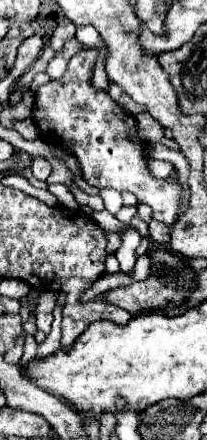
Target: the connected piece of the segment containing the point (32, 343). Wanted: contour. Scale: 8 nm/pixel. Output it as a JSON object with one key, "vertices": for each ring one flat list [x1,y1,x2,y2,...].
{"vertices":[[26,334,23,356,19,363,20,367,24,367,24,365,27,365,30,359,36,357,37,348,38,348,38,343,36,342,34,336,30,334]]}

